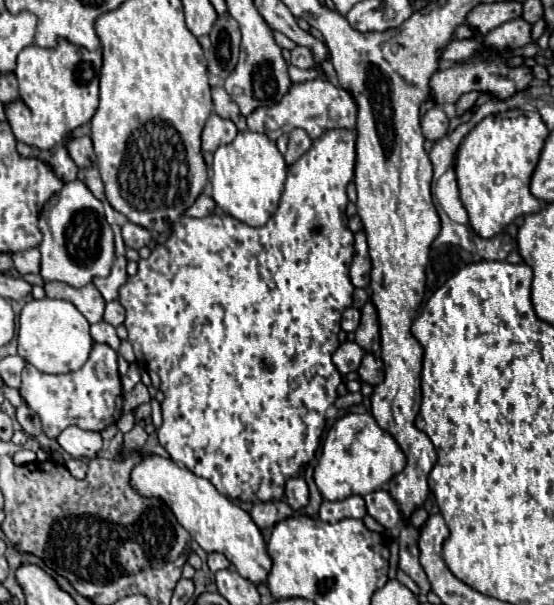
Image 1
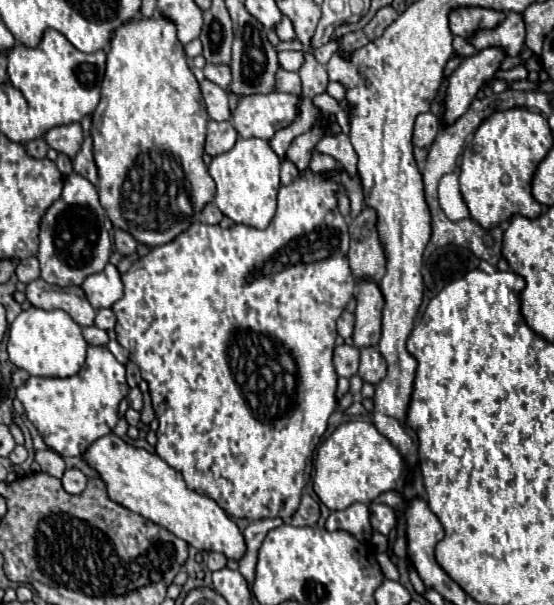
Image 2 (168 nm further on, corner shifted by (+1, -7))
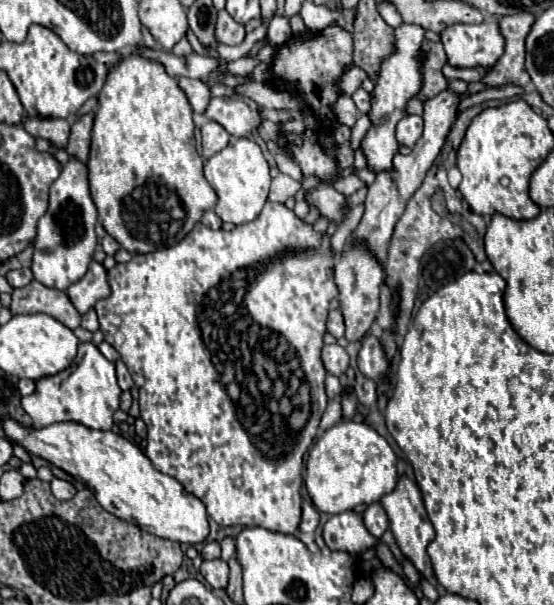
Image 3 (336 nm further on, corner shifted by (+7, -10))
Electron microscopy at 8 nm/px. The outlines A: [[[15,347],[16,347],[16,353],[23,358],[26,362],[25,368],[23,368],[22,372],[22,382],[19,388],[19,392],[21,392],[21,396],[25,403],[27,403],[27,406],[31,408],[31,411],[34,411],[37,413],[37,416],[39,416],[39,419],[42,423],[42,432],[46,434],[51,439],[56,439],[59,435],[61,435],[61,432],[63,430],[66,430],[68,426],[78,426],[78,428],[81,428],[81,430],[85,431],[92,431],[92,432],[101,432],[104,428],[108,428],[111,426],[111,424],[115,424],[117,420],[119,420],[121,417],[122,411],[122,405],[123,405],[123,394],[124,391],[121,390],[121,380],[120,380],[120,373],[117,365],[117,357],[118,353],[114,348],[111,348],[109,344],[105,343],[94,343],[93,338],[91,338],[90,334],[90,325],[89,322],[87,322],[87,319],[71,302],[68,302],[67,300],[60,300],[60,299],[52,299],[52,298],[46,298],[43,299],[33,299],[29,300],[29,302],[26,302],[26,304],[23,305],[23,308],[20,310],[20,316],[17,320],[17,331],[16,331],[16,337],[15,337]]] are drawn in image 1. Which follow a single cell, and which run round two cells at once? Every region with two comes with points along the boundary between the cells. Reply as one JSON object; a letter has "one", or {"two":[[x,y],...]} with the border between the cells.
{"A":{"two":[[94,343],[87,359],[73,371],[46,373],[26,363]]}}

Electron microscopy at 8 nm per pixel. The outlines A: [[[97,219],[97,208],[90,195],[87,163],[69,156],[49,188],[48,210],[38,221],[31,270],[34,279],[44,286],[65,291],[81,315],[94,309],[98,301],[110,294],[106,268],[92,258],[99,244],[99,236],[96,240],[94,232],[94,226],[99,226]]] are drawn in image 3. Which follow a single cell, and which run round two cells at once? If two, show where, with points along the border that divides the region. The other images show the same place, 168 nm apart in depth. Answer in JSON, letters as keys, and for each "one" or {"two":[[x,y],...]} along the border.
{"A":{"two":[[92,258],[85,273],[64,290]]}}

